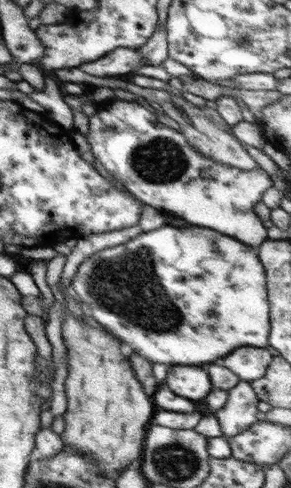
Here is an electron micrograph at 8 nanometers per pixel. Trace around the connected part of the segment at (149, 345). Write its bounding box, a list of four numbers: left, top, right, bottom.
[70,225,269,365]

